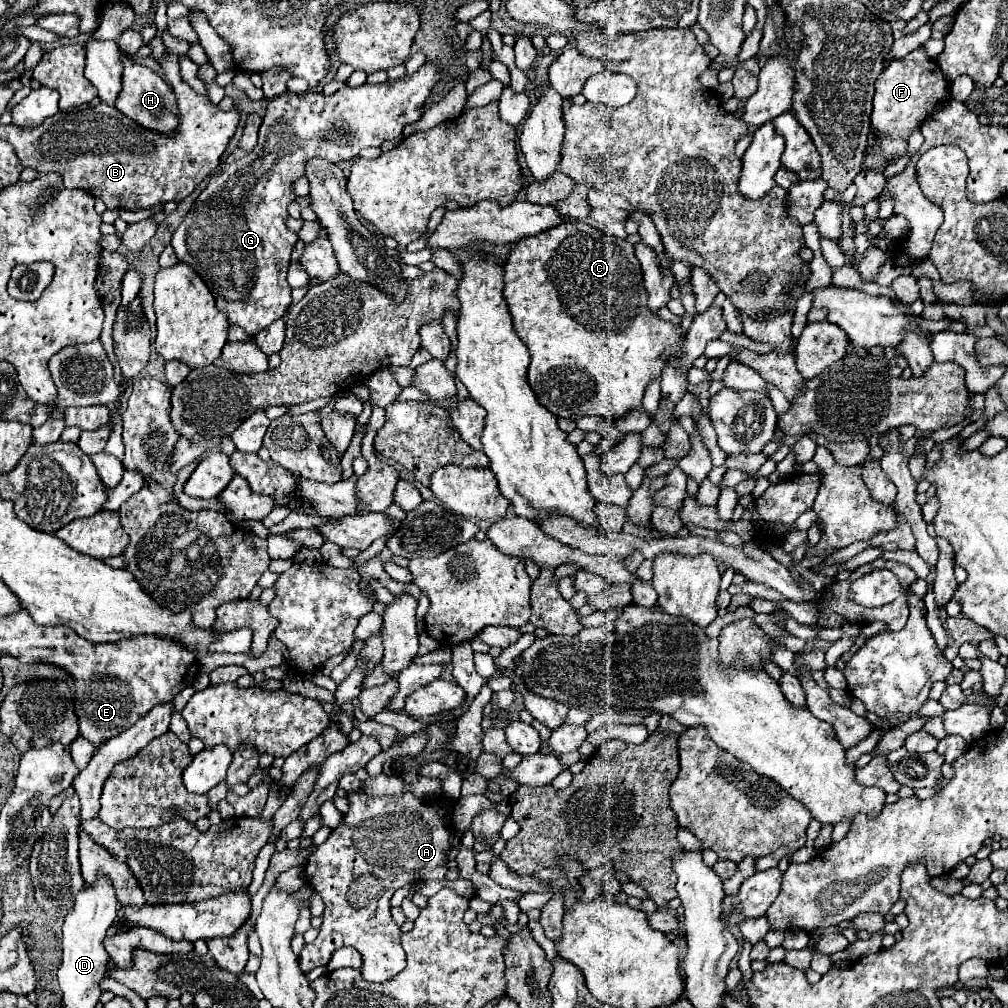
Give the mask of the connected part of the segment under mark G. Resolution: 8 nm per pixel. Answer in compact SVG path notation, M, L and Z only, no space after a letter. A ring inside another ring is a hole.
M424 64L414 76L402 76L400 80L396 82L384 82L384 84L378 84L378 86L372 86L372 84L364 84L360 88L350 88L350 86L344 86L340 88L336 94L332 96L324 96L320 92L306 92L306 94L282 94L274 100L270 100L270 106L264 114L264 122L260 126L260 134L258 134L258 144L254 150L244 150L244 148L236 148L232 154L228 154L228 158L220 164L220 168L212 174L212 178L208 180L206 188L200 192L200 196L196 198L194 206L190 208L190 212L186 214L184 222L178 226L178 230L174 232L172 236L172 248L178 256L178 260L184 260L188 262L190 266L194 266L194 270L198 270L198 274L202 276L202 280L208 284L208 288L212 290L214 298L216 298L216 308L226 312L228 316L228 324L236 324L240 328L244 328L250 336L256 336L262 328L266 328L270 322L282 318L286 314L286 308L290 306L290 284L286 282L286 272L288 272L288 266L290 266L290 252L294 248L294 242L296 242L296 234L292 230L288 230L286 226L286 220L288 220L288 206L292 202L296 202L296 194L292 190L292 184L304 176L304 166L310 158L324 158L328 162L342 162L342 160L350 160L350 158L356 158L360 154L362 148L368 148L368 146L380 146L382 142L386 140L392 140L392 138L398 138L404 130L406 124L412 124L416 120L420 120L423 111L418 109L418 106L426 100L426 96L430 94L432 86L438 82L438 72L436 72L436 66L432 64Z

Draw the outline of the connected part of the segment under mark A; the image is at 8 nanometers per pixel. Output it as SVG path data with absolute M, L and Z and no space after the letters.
M404 792L404 794L398 794L398 796L382 796L382 798L366 798L366 796L348 796L348 802L350 802L350 812L342 818L342 824L332 830L332 834L328 836L328 840L320 846L316 846L316 850L312 852L312 856L308 858L306 862L306 868L304 868L304 876L308 880L308 884L312 884L312 888L322 896L324 900L324 922L320 926L320 932L316 936L316 940L312 944L304 944L304 950L300 954L300 968L302 972L310 972L312 968L316 966L326 966L332 958L332 954L338 950L338 948L344 948L344 946L352 946L356 950L360 950L362 958L364 958L364 964L362 964L362 978L370 980L370 982L386 982L390 978L394 978L406 964L404 960L404 950L400 946L400 928L392 920L390 913L390 898L392 894L400 888L400 886L406 886L406 884L416 884L416 882L442 882L444 888L450 888L450 890L456 890L456 894L462 894L464 898L474 898L474 884L470 880L456 880L456 882L450 882L446 880L446 870L448 870L448 852L450 852L450 804L448 800L444 800L442 796L438 798L432 798L432 800L422 800L418 798L416 794L412 792Z

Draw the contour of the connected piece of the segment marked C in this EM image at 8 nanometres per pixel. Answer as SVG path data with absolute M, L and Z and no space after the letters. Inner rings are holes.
M580 220L578 222L562 222L560 226L554 226L546 232L536 234L536 236L518 238L516 246L508 252L508 258L502 268L504 268L504 298L506 298L508 310L512 314L514 330L530 352L528 384L534 390L538 402L554 416L564 416L564 418L572 418L572 420L578 416L599 416L609 421L615 421L634 408L642 408L642 396L644 396L646 384L652 378L658 378L662 368L666 366L666 360L660 360L660 356L670 346L676 346L676 350L672 352L672 356L676 356L682 350L682 334L684 332L680 326L664 322L662 318L658 318L656 314L652 314L648 310L648 306L646 306L648 296L642 286L642 272L640 272L640 262L634 256L634 244L628 240L622 240L622 238L608 236L602 230L596 230L594 226L580 222Z

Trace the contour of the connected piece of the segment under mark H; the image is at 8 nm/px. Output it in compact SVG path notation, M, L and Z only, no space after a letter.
M122 56L122 66L124 66L122 90L118 94L116 108L144 128L160 130L164 134L174 130L176 124L178 124L178 110L176 110L176 100L174 100L172 86L166 84L154 70L150 70L142 64L136 64L128 56Z

